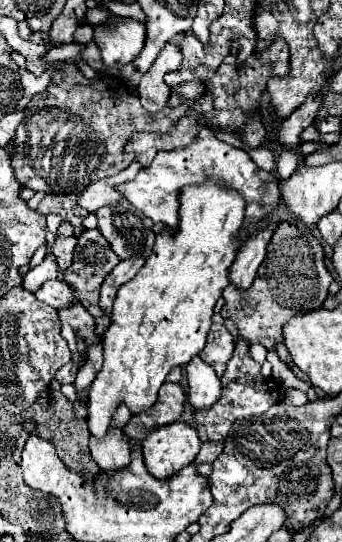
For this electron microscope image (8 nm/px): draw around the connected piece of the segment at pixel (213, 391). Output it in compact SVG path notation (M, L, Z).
M199 356L185 366L187 398L195 410L211 408L221 396L221 378Z

